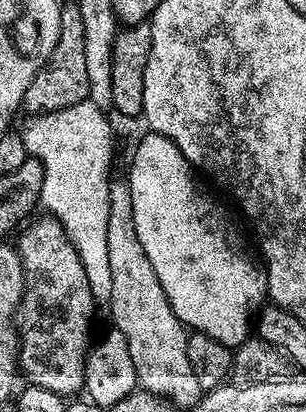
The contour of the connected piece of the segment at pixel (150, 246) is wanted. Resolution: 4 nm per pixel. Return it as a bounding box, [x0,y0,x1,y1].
[127,131,267,350]

